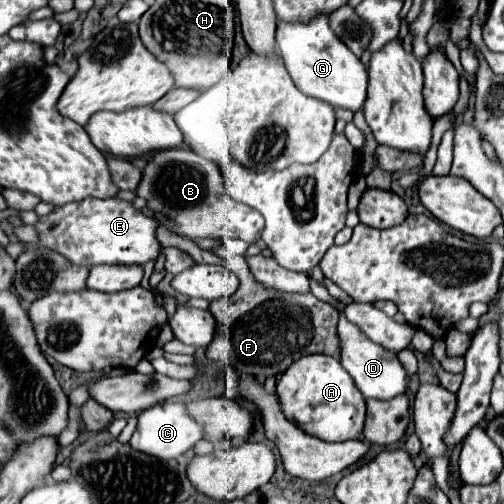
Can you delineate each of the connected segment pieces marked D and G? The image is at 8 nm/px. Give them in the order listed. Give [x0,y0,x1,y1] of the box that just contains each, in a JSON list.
[[310,277,409,401],[277,13,367,111]]

